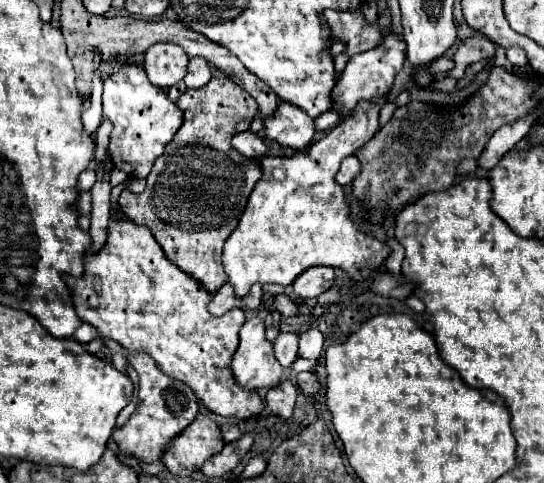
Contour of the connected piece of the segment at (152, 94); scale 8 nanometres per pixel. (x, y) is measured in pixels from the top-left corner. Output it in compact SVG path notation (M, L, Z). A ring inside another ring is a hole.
M126 65L120 71L112 71L104 79L102 91L104 117L114 125L110 133L110 157L116 169L126 171L130 177L148 177L152 163L164 153L166 143L172 141L182 125L182 111L172 103L166 91L152 87L144 69Z

